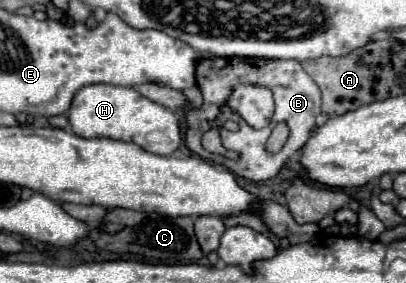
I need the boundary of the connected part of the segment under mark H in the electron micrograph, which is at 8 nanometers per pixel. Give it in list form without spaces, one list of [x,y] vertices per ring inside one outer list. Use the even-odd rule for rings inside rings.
[[[115,85],[81,87],[75,93],[69,109],[69,123],[73,127],[73,133],[79,137],[109,137],[119,141],[135,141],[137,145],[149,145],[143,149],[155,155],[171,155],[181,145],[177,115],[157,103],[151,103],[147,97],[139,95],[133,87]]]

